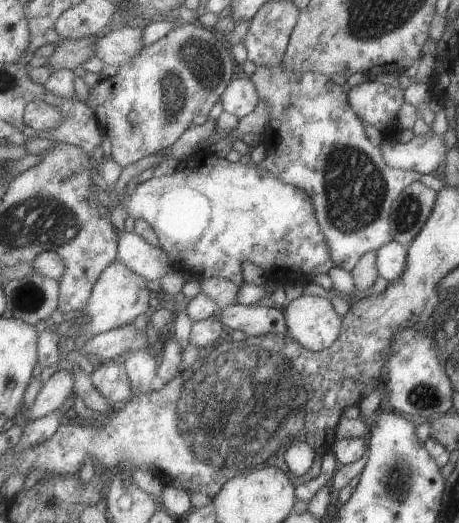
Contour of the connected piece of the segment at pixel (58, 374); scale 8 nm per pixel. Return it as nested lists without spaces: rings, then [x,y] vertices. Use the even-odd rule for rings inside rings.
[[[62,368],[56,371],[44,384],[36,402],[28,409],[26,423],[62,409],[69,398],[75,394],[74,385],[72,372]]]

